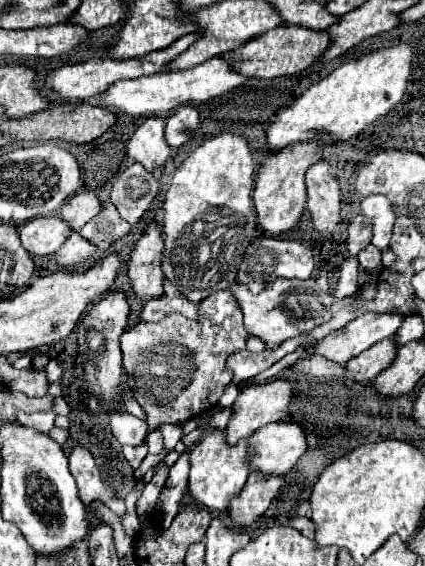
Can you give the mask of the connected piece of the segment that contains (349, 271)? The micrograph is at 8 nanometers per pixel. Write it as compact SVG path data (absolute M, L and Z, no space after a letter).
M348 258L340 268L340 278L334 288L336 298L348 298L358 292L358 260Z

